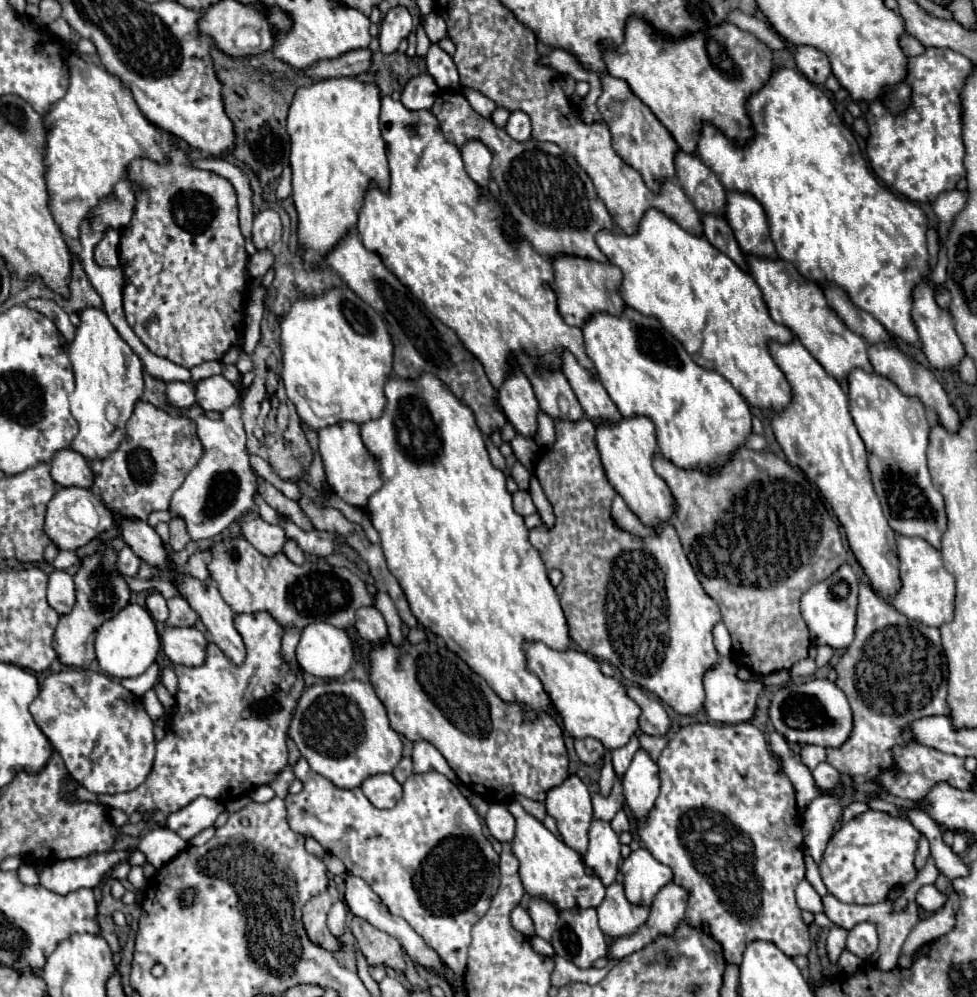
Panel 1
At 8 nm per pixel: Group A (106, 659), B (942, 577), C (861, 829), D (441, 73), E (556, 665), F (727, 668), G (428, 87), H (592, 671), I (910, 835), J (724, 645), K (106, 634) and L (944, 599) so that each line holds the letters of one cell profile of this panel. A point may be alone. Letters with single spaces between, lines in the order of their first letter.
A K
B L
C I
D
E H
F
G
J

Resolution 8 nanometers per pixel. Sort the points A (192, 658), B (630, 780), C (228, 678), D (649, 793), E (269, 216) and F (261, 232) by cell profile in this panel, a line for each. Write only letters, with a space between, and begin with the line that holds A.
A
B D
C
E F

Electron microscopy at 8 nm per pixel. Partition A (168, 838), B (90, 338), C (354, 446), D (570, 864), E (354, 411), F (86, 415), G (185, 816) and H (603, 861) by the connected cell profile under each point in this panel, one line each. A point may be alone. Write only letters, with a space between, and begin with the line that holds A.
A
B F
C
D
E
G
H

